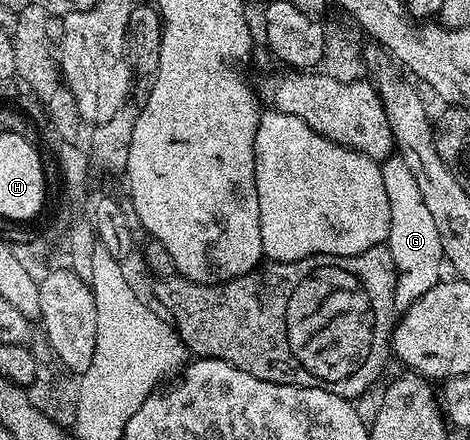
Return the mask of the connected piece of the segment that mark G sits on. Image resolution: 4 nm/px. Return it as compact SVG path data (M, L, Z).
M397 154L389 155L381 163L381 174L390 206L391 222L386 245L396 268L395 306L397 311L403 312L441 281L444 253L438 228L423 203L418 184L404 158Z

